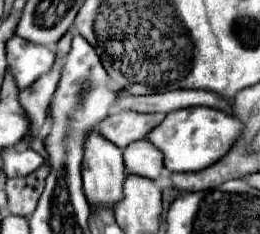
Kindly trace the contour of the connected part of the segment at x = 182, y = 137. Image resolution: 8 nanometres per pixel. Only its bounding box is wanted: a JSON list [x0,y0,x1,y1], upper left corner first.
[147,106,243,172]

